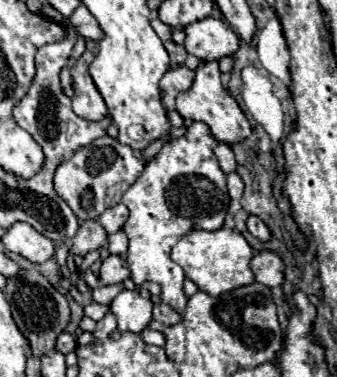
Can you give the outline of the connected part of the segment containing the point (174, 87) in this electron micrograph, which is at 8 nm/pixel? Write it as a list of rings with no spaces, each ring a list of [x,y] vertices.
[[[178,65],[176,69],[170,69],[162,77],[162,81],[160,81],[160,87],[162,87],[162,95],[160,95],[162,105],[166,109],[174,109],[178,93],[186,91],[192,83],[194,83],[194,71],[188,69],[186,65]]]

